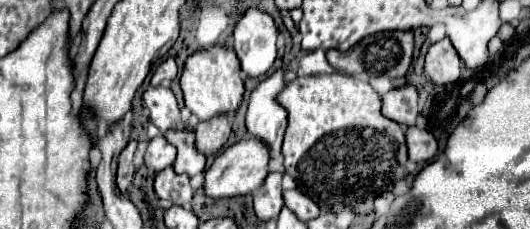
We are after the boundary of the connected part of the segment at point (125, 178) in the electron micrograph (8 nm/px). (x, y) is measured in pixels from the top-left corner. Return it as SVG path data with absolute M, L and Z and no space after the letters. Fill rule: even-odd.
M130 139L130 143L126 145L126 149L120 153L120 161L118 161L118 177L116 177L116 183L118 183L118 189L120 191L126 191L128 185L132 183L132 177L136 173L136 167L134 167L134 151L136 151L136 141Z

